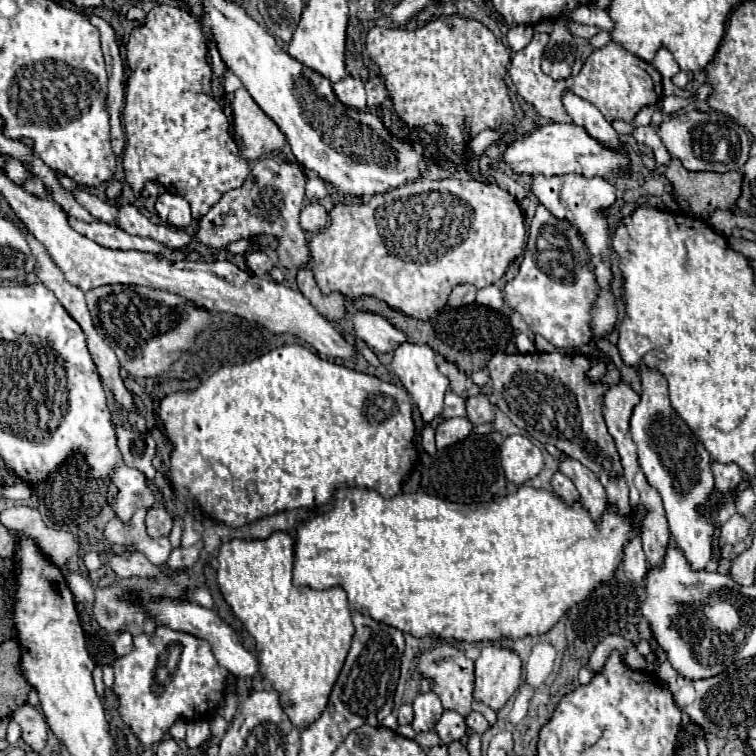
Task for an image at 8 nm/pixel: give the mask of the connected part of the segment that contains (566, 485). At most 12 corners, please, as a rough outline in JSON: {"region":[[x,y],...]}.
{"region":[[560,471],[552,475],[552,489],[558,497],[578,501],[574,483]]}

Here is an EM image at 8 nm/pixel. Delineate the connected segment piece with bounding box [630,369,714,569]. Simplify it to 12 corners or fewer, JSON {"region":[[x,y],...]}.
{"region":[[640,369],[630,419],[638,461],[658,489],[692,569],[714,523],[710,453],[674,413],[666,379]]}

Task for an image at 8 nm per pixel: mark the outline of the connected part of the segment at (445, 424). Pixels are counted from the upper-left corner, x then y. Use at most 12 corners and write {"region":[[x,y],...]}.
{"region":[[466,417],[446,419],[436,427],[436,447],[444,449],[470,435]]}

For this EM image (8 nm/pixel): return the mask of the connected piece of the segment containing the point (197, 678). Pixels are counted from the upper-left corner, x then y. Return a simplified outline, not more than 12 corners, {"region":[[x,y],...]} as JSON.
{"region":[[158,625],[112,669],[144,747],[212,719],[228,671],[206,641]]}

